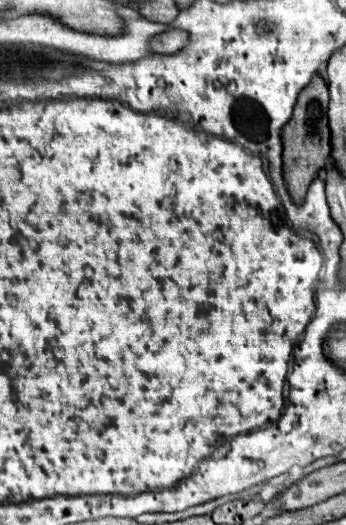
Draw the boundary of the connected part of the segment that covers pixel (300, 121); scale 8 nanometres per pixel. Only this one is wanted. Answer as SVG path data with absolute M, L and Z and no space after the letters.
M320 76L300 92L298 102L294 106L290 122L282 130L282 162L284 162L284 180L290 198L296 204L302 204L308 186L318 176L318 172L330 160L330 128L328 128L328 88Z

